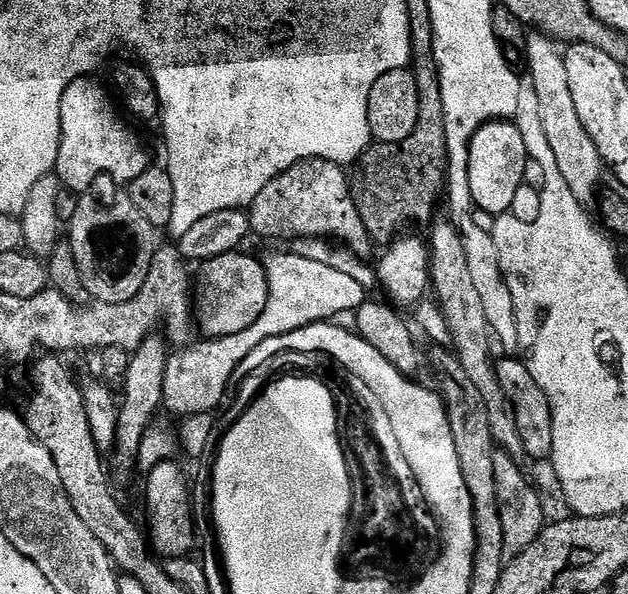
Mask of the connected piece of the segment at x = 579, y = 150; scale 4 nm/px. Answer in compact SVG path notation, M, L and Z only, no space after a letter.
M537 32L531 33L526 39L525 69L532 80L532 88L536 88L536 100L540 104L540 121L544 123L544 133L548 136L548 148L552 148L556 156L556 168L560 168L564 184L572 188L572 196L576 196L578 202L590 204L598 185L602 182L604 163L588 132L584 132L580 116L576 116L576 103L572 101L572 92L568 88L563 51L552 39Z

